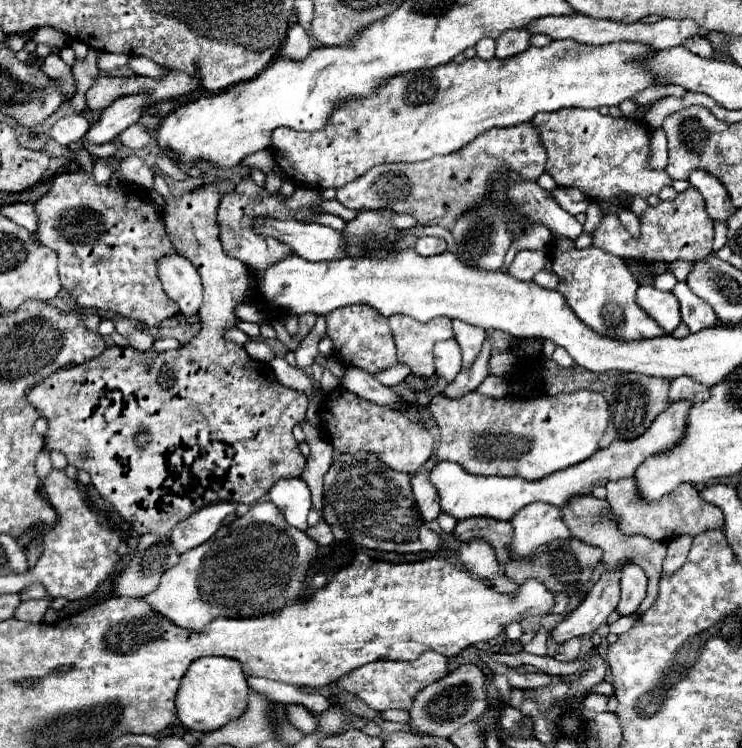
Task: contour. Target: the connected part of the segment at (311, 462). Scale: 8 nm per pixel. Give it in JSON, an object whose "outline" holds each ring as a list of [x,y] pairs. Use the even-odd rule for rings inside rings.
{"outline":[[[301,422],[301,428],[305,432],[305,442],[311,448],[311,456],[307,458],[307,466],[303,470],[303,480],[307,482],[311,494],[313,494],[313,508],[321,512],[323,508],[323,476],[327,474],[331,462],[333,462],[333,448],[331,442],[311,424]]]}

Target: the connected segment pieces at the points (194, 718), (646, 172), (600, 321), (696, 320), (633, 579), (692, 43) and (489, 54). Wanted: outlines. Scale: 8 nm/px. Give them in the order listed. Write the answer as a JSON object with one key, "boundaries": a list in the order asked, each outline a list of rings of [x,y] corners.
{"boundaries":[[[[197,658],[189,670],[185,672],[179,692],[177,692],[177,714],[179,720],[189,728],[197,732],[211,732],[215,728],[221,728],[233,718],[239,718],[243,714],[243,708],[247,708],[247,696],[249,686],[245,680],[245,674],[241,670],[241,664],[231,658]]],[[[563,108],[559,112],[541,112],[535,116],[535,126],[541,132],[547,148],[545,170],[555,178],[559,186],[579,188],[589,200],[609,200],[619,192],[635,196],[657,194],[663,186],[669,186],[669,174],[665,170],[649,170],[649,138],[651,132],[641,122],[629,122],[613,116],[603,116],[597,110]]],[[[557,236],[551,260],[551,270],[559,278],[557,290],[567,298],[567,304],[573,308],[579,320],[595,328],[599,334],[623,340],[651,338],[663,334],[663,330],[657,324],[653,324],[653,320],[647,314],[643,314],[643,310],[637,306],[635,292],[639,284],[623,258],[615,258],[595,246],[577,250],[573,246],[573,240]]],[[[677,282],[673,288],[673,294],[677,296],[677,300],[681,304],[681,318],[691,328],[691,332],[697,332],[701,328],[715,324],[715,320],[717,320],[715,312],[709,308],[709,304],[705,300],[701,300],[699,296],[695,296],[691,292],[687,282]]],[[[629,564],[623,568],[621,576],[621,600],[617,604],[617,612],[621,616],[637,612],[639,604],[643,602],[647,592],[647,576],[641,566]]],[[[687,40],[687,44],[683,46],[687,46],[691,52],[695,52],[701,58],[715,58],[715,50],[707,40]]],[[[491,38],[481,40],[481,44],[475,46],[475,50],[481,60],[491,60],[491,58],[495,58],[495,40],[491,40]]]]}

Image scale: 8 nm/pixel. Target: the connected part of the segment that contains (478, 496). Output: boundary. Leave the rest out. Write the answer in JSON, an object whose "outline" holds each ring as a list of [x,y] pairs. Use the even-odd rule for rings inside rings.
{"outline":[[[673,402],[673,404],[669,404],[669,408],[665,412],[661,412],[655,418],[651,428],[643,436],[639,436],[635,440],[627,440],[627,442],[617,440],[609,448],[597,450],[587,460],[583,460],[571,468],[559,470],[543,480],[531,482],[525,478],[475,476],[475,474],[465,472],[455,462],[435,464],[435,468],[429,474],[431,476],[429,480],[439,492],[441,510],[455,516],[455,520],[467,520],[467,518],[477,518],[477,516],[487,516],[487,518],[495,518],[495,520],[511,520],[515,516],[515,512],[519,512],[521,508],[525,508],[531,502],[547,502],[547,504],[563,506],[567,502],[567,498],[571,498],[571,496],[591,494],[591,490],[595,486],[605,486],[609,480],[633,476],[637,466],[643,464],[643,460],[647,456],[659,454],[659,452],[671,448],[673,444],[677,444],[685,432],[685,416],[687,416],[689,408],[691,408],[691,404],[687,404],[687,402]]]}

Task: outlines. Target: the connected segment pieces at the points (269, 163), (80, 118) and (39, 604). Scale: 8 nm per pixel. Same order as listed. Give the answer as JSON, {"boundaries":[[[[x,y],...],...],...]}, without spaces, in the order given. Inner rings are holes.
{"boundaries":[[[[265,149],[245,157],[241,161],[241,164],[249,169],[257,168],[266,174],[272,171],[276,162],[272,151],[270,149]]],[[[73,114],[73,116],[63,116],[63,118],[51,128],[49,136],[51,136],[55,142],[67,146],[67,144],[71,144],[71,142],[83,140],[85,134],[87,134],[87,130],[89,130],[87,118],[85,118],[83,114]]],[[[27,600],[17,606],[15,618],[27,620],[27,622],[41,622],[47,608],[51,606],[51,600]]]]}

